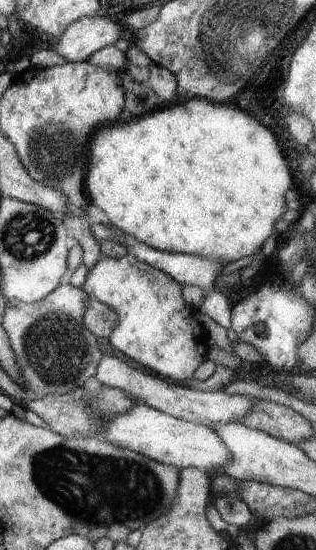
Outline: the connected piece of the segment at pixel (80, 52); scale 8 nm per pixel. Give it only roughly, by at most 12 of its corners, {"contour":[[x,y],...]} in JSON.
{"contour":[[117,19],[69,23],[51,49],[83,63],[123,33]]}

